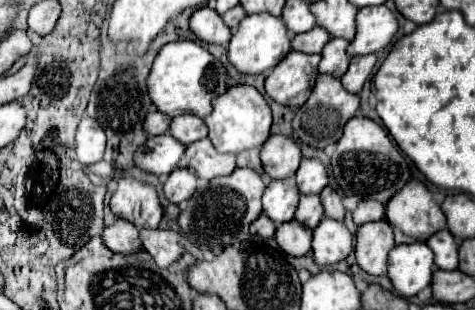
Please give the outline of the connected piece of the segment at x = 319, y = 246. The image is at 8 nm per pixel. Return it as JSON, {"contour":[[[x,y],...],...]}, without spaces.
{"contour":[[[324,218],[322,224],[314,228],[314,240],[312,240],[314,262],[322,268],[344,260],[352,252],[352,240],[354,238],[344,226],[344,222]]]}

